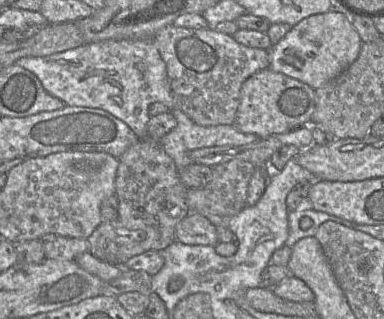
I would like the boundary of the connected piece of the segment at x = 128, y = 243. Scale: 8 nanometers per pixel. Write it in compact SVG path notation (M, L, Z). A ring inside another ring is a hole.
M171 111L150 117L147 124L147 137L139 139L119 158L115 178L115 196L118 199L118 216L114 220L103 220L87 238L89 252L96 258L116 266L124 266L133 256L149 250L162 251L175 242L175 227L188 215L186 202L187 188L181 182L177 167L160 144L161 139L177 125Z

